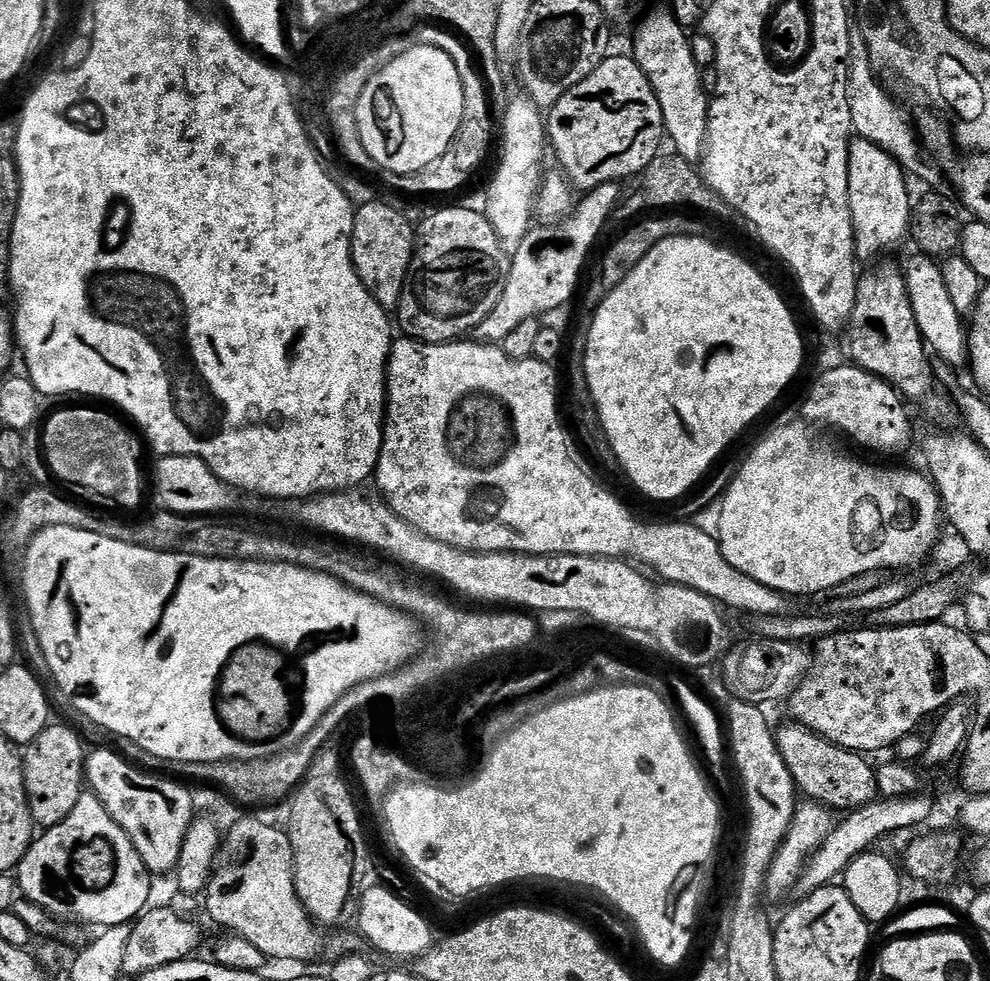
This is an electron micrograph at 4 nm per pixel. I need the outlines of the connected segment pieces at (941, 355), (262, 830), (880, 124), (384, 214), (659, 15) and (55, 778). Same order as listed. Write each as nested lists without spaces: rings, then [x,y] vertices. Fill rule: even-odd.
[[[915,255],[909,258],[908,265],[903,265],[902,271],[918,330],[923,334],[924,343],[934,353],[935,359],[944,360],[952,369],[960,370],[960,367],[968,364],[965,321],[964,324],[960,321],[963,320],[961,312],[954,310],[954,302],[950,302],[950,294],[946,291],[946,284],[942,282],[940,264],[931,256]]]
[[[259,815],[244,816],[229,832],[227,829],[222,848],[236,861],[221,863],[213,871],[203,893],[204,908],[214,923],[258,946],[269,961],[331,962],[361,951],[362,940],[355,931],[325,930],[302,906],[294,886],[292,847],[287,831],[268,825]]]
[[[849,23],[849,51],[847,59],[847,102],[850,103],[850,116],[853,133],[861,140],[874,142],[882,150],[899,162],[907,175],[912,175],[924,182],[932,190],[942,188],[946,176],[939,163],[928,164],[924,158],[921,141],[915,129],[906,123],[906,120],[897,104],[886,94],[880,86],[875,74],[874,62],[869,54],[869,47],[857,23]],[[924,155],[924,156],[923,156]]]
[[[369,202],[355,209],[352,231],[354,270],[366,290],[385,310],[395,310],[402,298],[403,284],[410,270],[414,249],[414,224],[388,204]]]
[[[667,7],[656,8],[648,12],[640,20],[636,28],[636,41],[632,44],[630,55],[636,64],[646,74],[654,94],[658,98],[658,106],[662,106],[662,122],[666,133],[667,143],[673,144],[675,155],[691,164],[699,165],[700,157],[704,155],[704,131],[708,129],[708,101],[710,99],[709,89],[704,89],[702,69],[694,62],[694,50],[689,33],[676,21],[675,16]]]
[[[49,723],[47,728],[23,749],[24,785],[28,805],[32,811],[32,822],[37,829],[47,830],[70,818],[70,810],[78,806],[78,798],[85,795],[84,761],[86,744],[75,727]]]

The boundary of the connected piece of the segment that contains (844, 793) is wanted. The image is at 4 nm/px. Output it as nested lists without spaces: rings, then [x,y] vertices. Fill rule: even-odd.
[[[787,723],[775,729],[777,748],[797,789],[803,795],[805,792],[809,801],[823,804],[829,810],[855,810],[877,799],[876,768],[868,765],[861,753],[838,746],[806,726]]]

